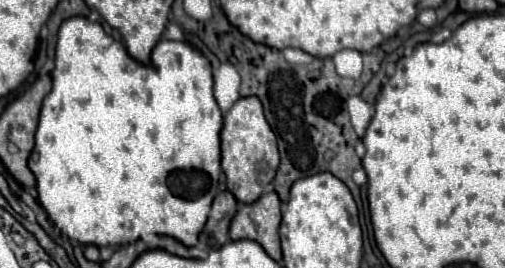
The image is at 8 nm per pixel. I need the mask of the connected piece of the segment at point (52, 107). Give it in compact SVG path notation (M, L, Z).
M83 16L67 18L59 28L53 90L43 100L39 128L37 128L37 136L35 136L35 148L33 148L33 162L29 158L29 168L33 170L33 174L37 178L39 202L47 210L47 214L55 222L55 226L61 232L65 232L69 238L79 240L81 244L95 244L99 248L101 246L123 246L123 244L135 242L139 238L147 238L149 234L165 234L165 236L177 238L185 246L195 246L203 231L203 226L207 222L209 206L217 194L217 184L219 184L219 174L221 174L221 164L219 164L221 162L221 150L219 150L221 128L223 128L223 116L213 98L211 62L199 50L195 50L191 44L175 42L175 40L159 40L151 52L151 62L141 64L127 54L127 50L121 42L107 36L99 22L89 22Z

